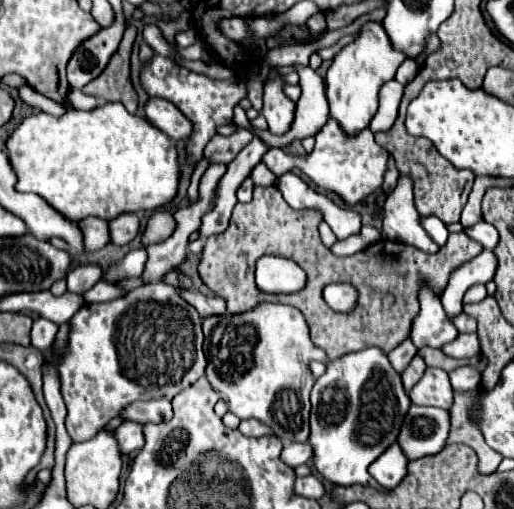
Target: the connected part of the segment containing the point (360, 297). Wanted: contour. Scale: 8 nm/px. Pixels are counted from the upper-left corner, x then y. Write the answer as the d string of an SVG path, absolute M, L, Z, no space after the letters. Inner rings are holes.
M257 186L251 202L237 204L233 208L229 228L223 234L207 238L205 248L201 252L199 274L203 282L217 296L227 300L227 310L231 314L251 310L263 300L285 302L289 306L295 306L297 310L303 312L311 328L313 344L323 348L329 360L335 360L349 352L365 350L369 346L379 346L385 348L385 352L391 352L409 336L413 316L417 316L419 310L419 300L417 300L419 284L423 280L429 282L433 290L441 296L441 292L449 282L449 274L483 250L481 244L469 240L463 232L459 232L459 234L451 234L447 244L439 248L439 252L435 254L425 254L401 242L379 240L373 246L353 256L339 258L321 244L317 232L319 220L323 220L323 216L317 210L289 208L277 186L265 186L265 188ZM265 254L285 256L299 262L309 276L307 290L301 294L261 292L255 284L253 272L257 258ZM331 282L355 284L357 308L353 308L353 312L347 314L333 312L331 308L327 308L327 304L323 304L321 290Z

